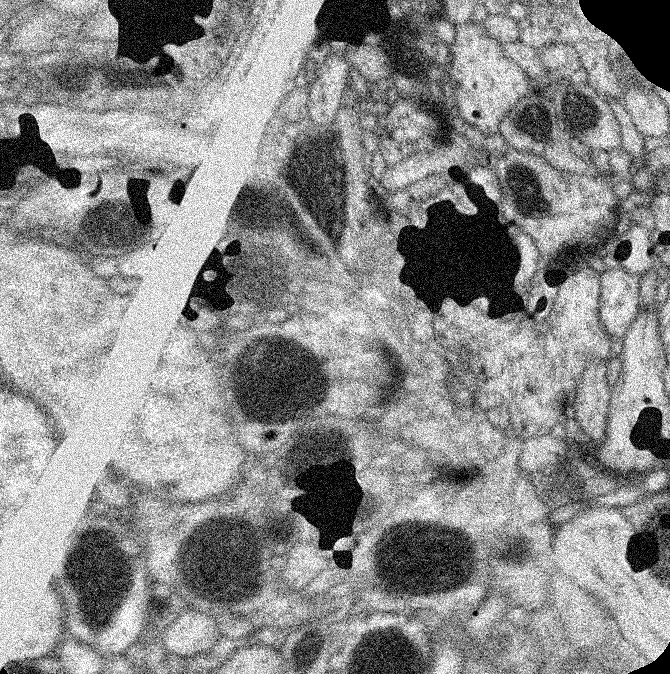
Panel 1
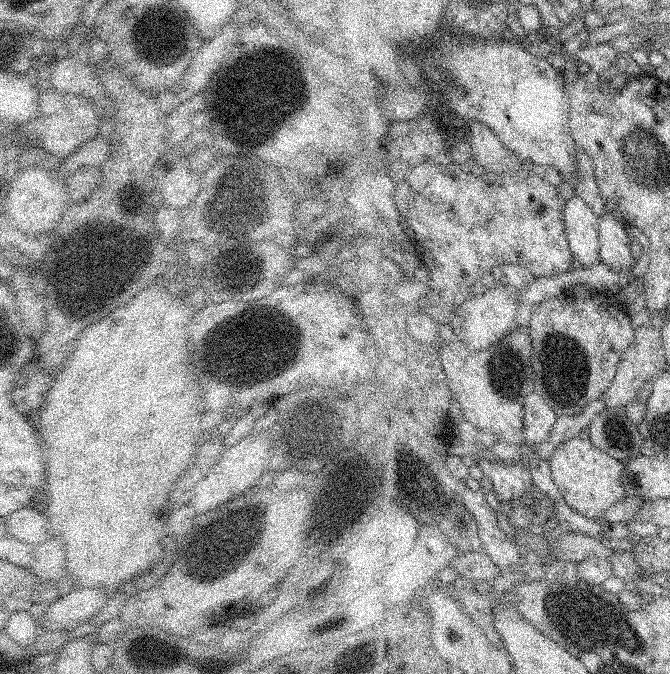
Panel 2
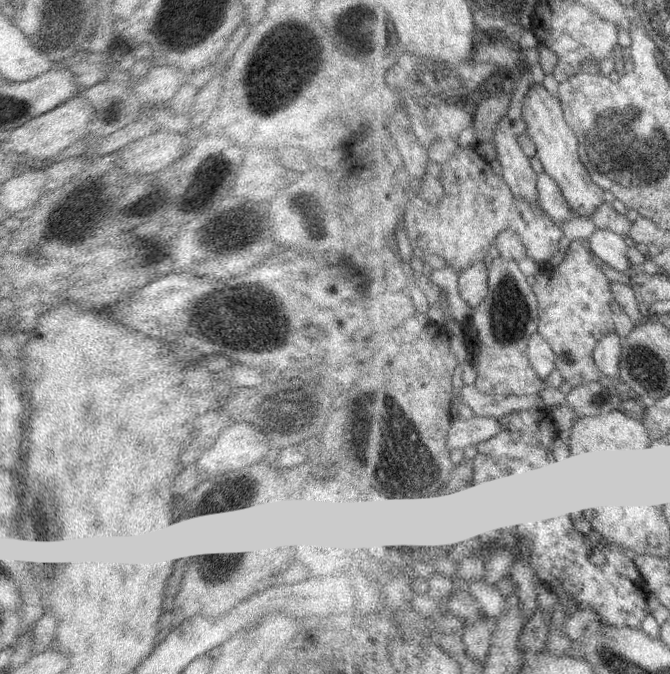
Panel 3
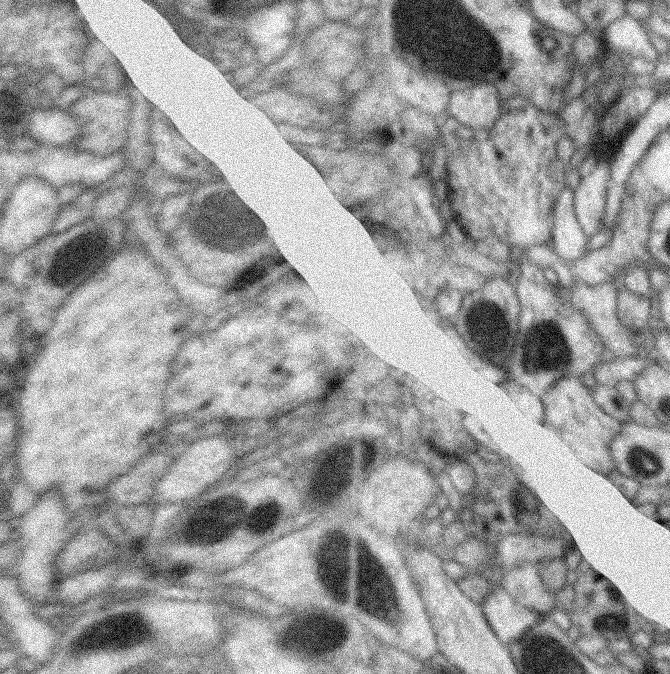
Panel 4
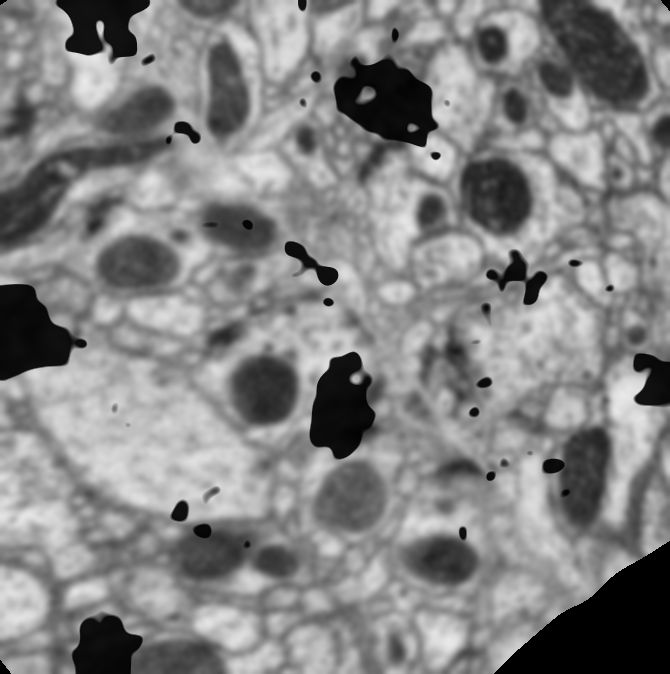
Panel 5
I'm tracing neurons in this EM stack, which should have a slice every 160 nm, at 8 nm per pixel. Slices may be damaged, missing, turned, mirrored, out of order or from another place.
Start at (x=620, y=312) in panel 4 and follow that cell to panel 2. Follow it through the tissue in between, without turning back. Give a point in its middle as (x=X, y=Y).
(x=646, y=359)

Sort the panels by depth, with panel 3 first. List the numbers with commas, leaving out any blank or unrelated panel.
3, 1, 2, 5, 4

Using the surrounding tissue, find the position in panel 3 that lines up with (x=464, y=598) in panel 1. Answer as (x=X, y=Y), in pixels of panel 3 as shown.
(x=286, y=1)

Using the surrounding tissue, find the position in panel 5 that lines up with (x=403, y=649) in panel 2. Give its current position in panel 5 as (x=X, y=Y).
(x=185, y=80)

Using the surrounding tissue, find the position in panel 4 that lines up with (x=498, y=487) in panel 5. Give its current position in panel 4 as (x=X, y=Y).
(x=391, y=92)

